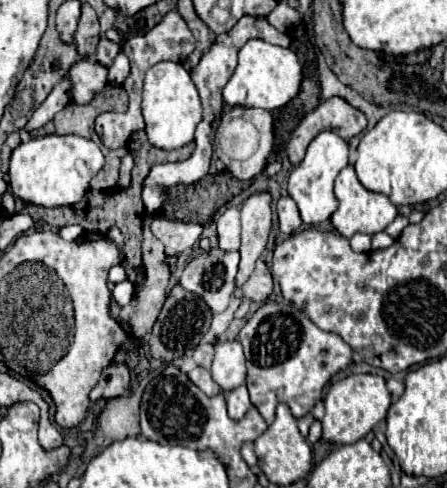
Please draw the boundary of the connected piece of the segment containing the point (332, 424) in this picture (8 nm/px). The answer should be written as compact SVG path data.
M350 374L346 378L332 382L324 398L326 416L322 420L322 426L324 426L322 438L328 442L338 442L338 444L352 444L364 438L380 420L386 418L390 402L392 402L392 394L382 376Z

